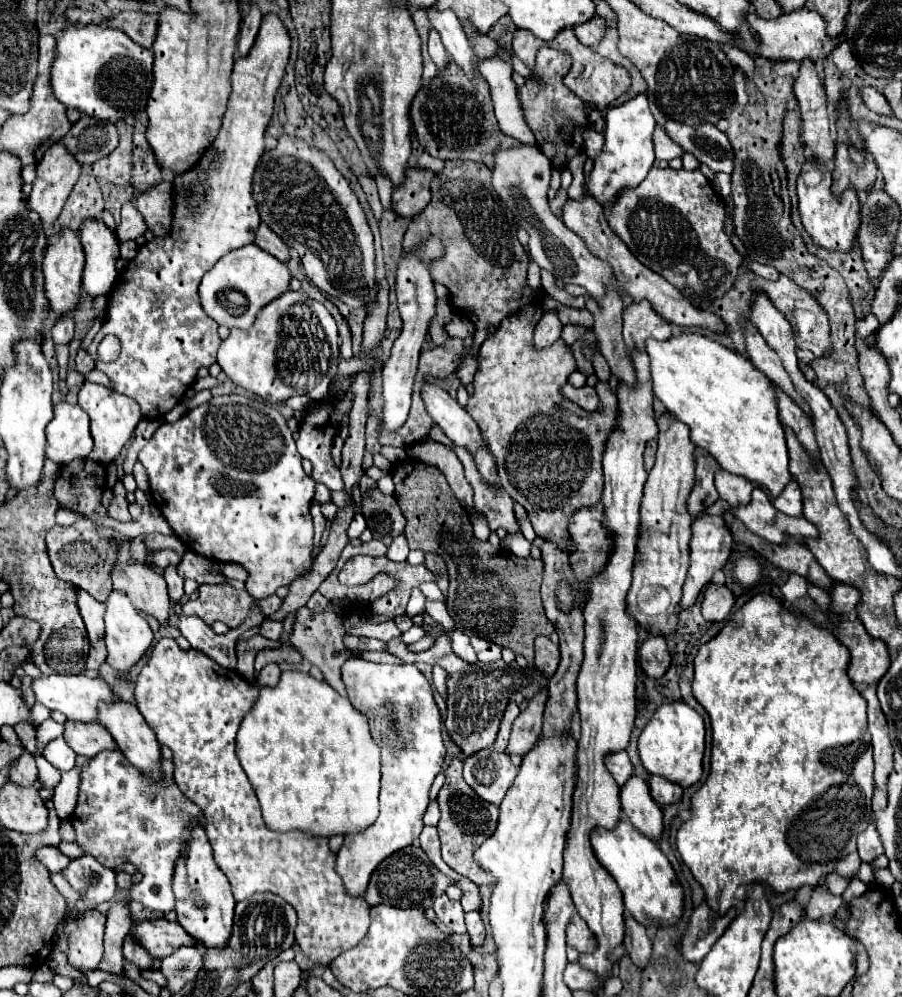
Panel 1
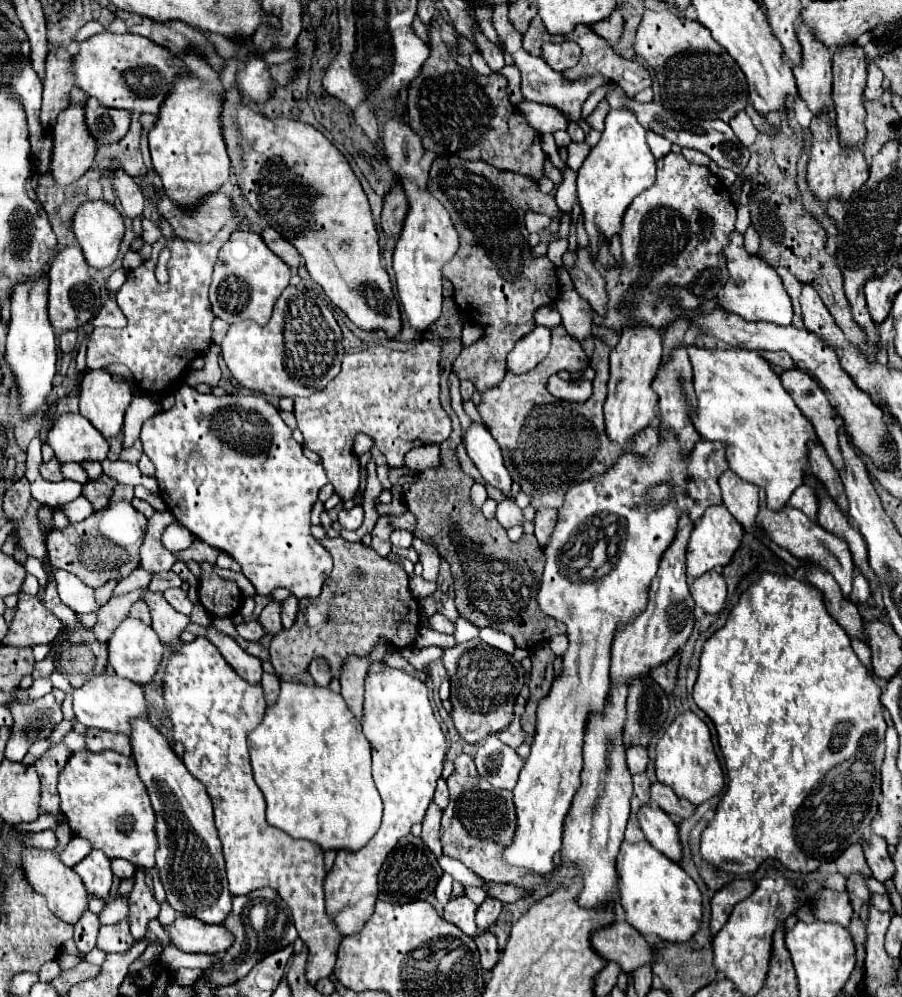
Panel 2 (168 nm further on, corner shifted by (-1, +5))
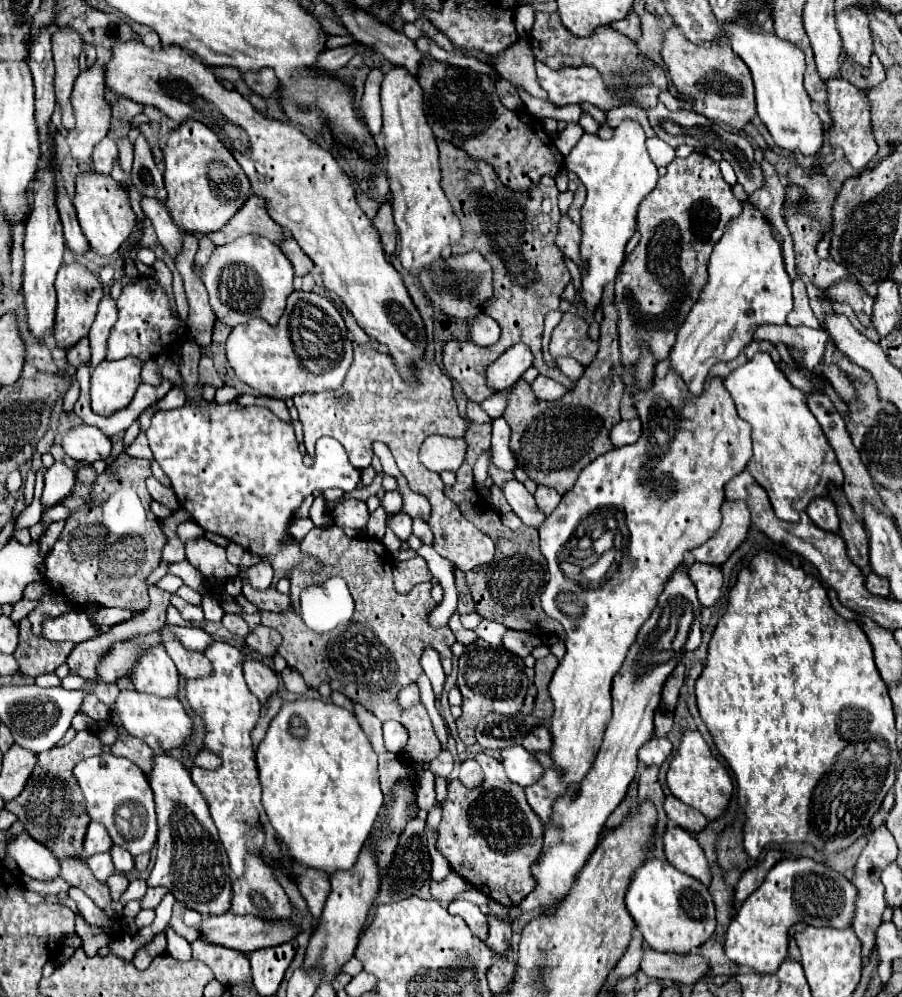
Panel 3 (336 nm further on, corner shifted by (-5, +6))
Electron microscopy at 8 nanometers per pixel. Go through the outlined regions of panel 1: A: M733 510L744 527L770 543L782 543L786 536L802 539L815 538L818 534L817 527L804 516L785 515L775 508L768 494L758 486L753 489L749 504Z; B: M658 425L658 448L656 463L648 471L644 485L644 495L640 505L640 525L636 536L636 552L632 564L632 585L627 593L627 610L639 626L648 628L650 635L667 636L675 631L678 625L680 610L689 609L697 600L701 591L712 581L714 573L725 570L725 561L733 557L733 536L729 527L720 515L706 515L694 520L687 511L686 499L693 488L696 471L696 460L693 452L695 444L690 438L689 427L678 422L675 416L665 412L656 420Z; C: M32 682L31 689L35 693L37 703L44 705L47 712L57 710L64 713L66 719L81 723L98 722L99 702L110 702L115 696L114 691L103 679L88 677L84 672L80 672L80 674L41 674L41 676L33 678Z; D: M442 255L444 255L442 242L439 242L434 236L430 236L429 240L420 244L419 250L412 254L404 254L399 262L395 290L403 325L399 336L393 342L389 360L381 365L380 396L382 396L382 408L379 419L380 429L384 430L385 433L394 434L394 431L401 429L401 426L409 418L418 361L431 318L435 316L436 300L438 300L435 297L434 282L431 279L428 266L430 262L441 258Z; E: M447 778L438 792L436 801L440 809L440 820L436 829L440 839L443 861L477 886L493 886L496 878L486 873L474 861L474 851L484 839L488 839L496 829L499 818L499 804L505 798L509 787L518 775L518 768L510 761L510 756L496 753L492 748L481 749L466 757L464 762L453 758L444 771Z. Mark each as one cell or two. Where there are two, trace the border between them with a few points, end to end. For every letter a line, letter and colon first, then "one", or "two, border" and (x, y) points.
A: one
B: two, border (694, 520), (690, 524), (689, 561), (678, 601), (680, 609)
C: one
D: one
E: two, border (464, 762), (461, 770), (464, 781), (484, 801), (495, 803), (498, 806)

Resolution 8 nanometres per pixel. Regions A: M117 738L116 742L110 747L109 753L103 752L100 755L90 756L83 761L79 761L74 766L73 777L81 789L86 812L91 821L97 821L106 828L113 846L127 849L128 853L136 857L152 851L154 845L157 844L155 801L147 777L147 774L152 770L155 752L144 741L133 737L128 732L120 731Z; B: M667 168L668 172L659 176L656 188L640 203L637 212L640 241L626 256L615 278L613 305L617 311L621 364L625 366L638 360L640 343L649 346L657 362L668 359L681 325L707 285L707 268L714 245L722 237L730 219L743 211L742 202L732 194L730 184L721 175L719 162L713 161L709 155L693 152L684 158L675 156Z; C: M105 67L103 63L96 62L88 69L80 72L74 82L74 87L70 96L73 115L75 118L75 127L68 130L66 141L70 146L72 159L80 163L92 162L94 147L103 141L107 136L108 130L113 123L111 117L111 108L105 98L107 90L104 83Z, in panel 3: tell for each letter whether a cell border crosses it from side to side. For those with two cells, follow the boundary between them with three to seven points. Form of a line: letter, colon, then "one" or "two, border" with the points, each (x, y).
A: two, border (109, 753), (128, 758), (146, 774)
B: one
C: one

